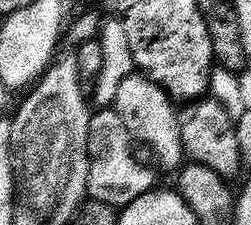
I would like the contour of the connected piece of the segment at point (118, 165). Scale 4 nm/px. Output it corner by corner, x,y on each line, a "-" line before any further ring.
99,108
92,113
87,141
89,156
87,192
94,201
122,208
128,206
133,200
137,200
137,196
153,189
156,185
156,171
142,166
134,149
136,150
136,147
133,145
131,133
125,128
121,116
114,108

